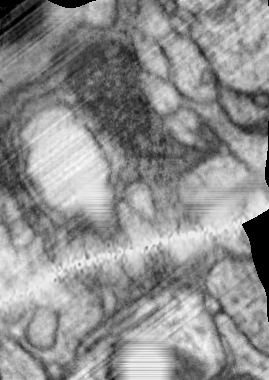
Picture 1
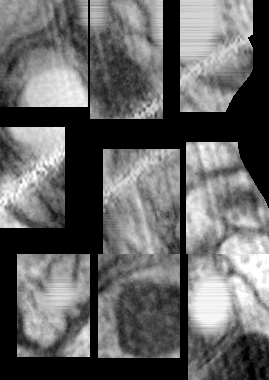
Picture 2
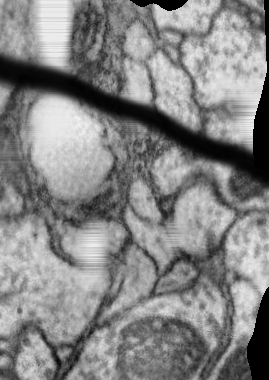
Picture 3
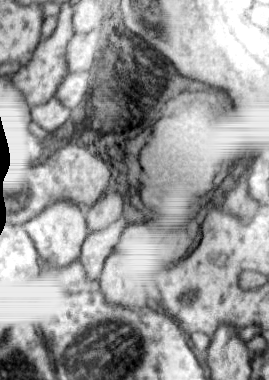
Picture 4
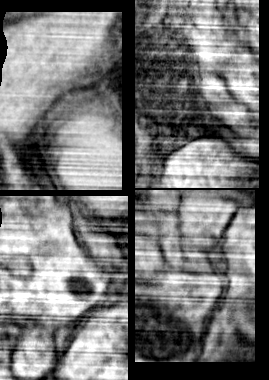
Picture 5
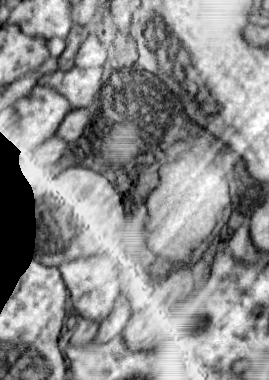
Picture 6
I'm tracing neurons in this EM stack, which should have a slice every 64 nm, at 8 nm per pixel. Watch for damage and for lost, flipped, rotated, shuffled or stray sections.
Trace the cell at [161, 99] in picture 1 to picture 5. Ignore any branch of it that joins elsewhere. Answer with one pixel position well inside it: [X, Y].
[213, 90]

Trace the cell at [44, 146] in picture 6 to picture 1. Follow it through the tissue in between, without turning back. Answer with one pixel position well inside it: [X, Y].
[183, 126]

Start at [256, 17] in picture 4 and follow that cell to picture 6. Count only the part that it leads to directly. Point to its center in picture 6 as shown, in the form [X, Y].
[256, 36]

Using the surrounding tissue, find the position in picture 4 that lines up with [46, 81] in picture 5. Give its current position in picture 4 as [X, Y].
[232, 87]

